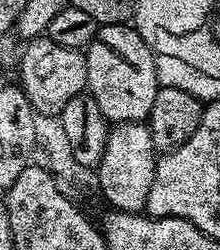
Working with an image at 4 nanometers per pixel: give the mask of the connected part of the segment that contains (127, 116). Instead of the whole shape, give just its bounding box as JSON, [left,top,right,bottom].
[84,24,160,125]

